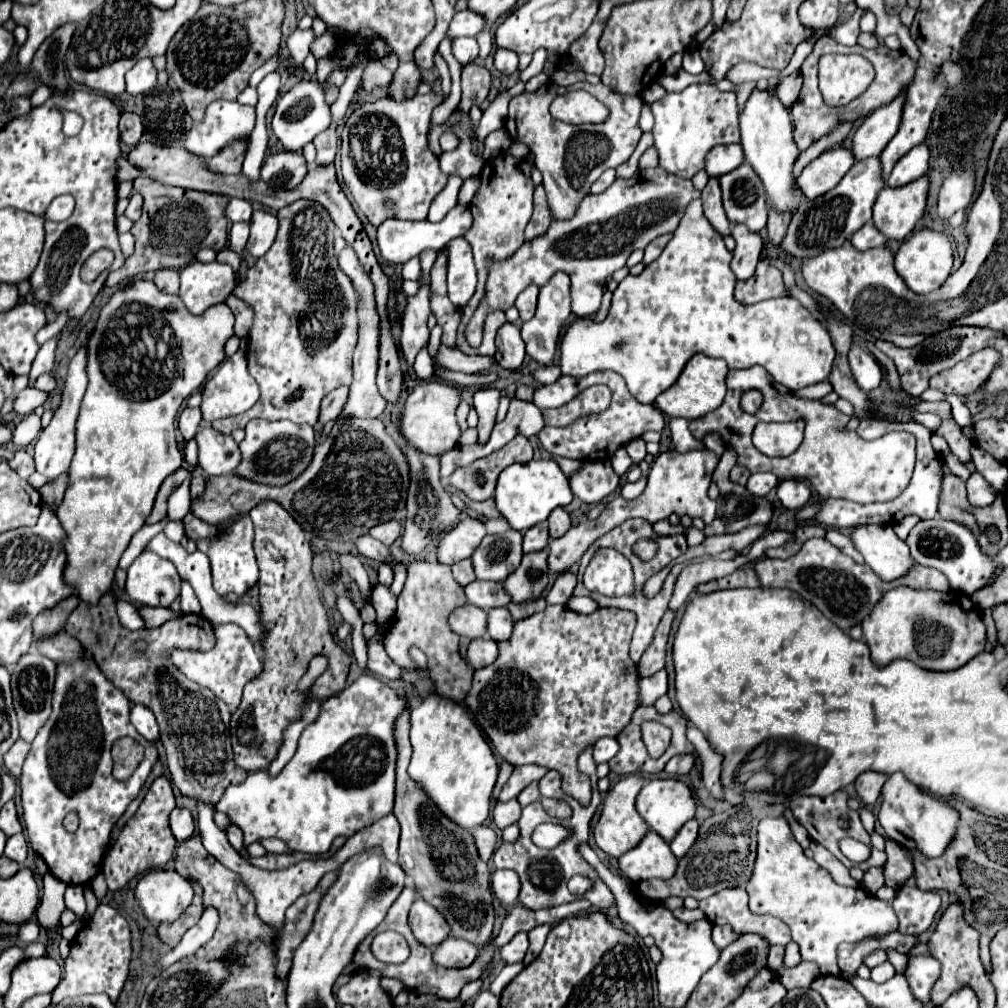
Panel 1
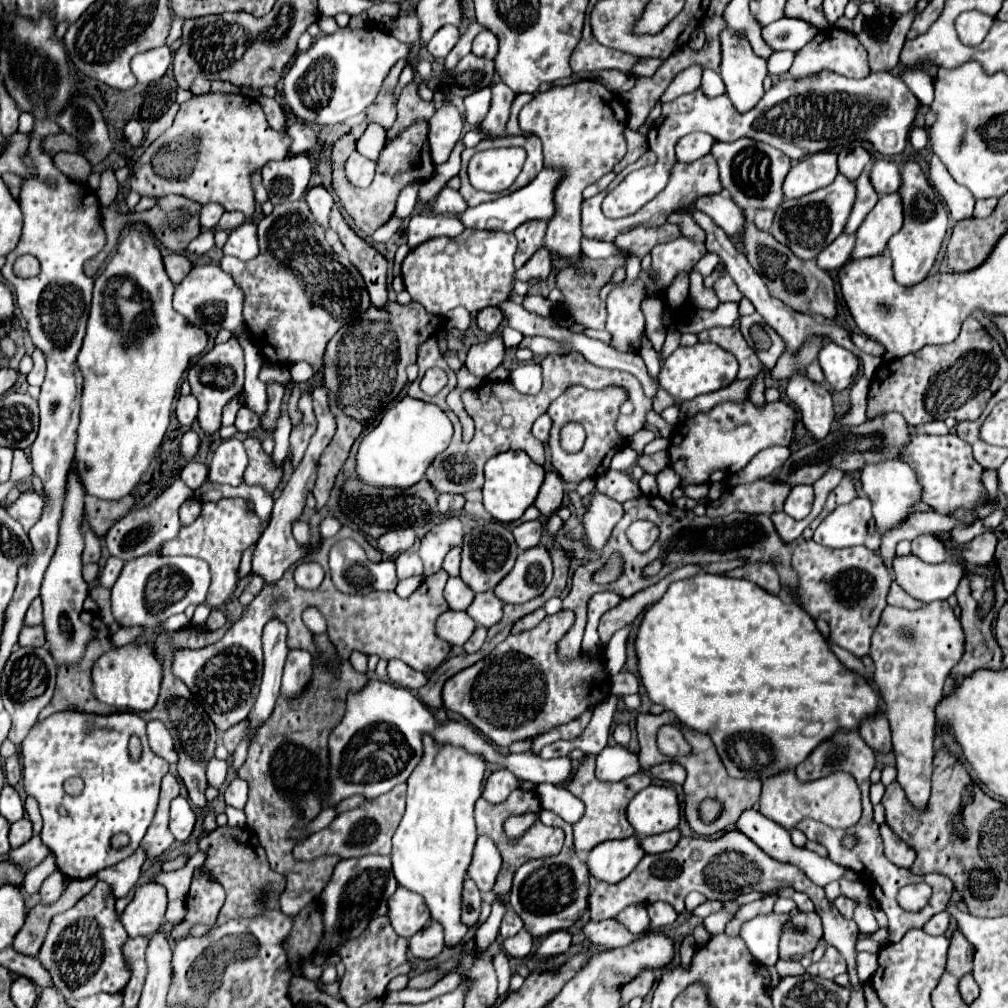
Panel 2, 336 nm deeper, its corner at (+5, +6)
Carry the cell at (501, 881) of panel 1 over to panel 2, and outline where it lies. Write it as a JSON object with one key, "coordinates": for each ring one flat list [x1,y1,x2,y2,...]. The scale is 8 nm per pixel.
{"coordinates":[[480,836,474,846,472,864,468,866,468,876,476,882,480,892,490,892,496,884,496,876,502,868,502,856,488,836]]}

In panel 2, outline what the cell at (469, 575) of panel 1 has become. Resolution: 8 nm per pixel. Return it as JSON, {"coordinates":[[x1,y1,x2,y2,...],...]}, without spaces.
{"coordinates":[[456,546,456,548,452,548,448,554,446,554,446,558,444,558,444,564,442,564,442,568,450,574,450,576,458,576,458,568,460,568,460,546]]}

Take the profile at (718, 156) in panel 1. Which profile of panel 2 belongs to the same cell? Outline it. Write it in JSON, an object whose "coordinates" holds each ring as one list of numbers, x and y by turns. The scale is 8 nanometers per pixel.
{"coordinates":[[702,132,688,134,676,144,676,156,680,162,694,162,694,160,710,154,714,142,716,142,714,138,710,138,708,134,702,134]]}

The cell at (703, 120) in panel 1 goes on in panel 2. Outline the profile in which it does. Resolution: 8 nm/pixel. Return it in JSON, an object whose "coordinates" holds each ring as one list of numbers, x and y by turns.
{"coordinates":[[826,70,802,80,780,80,748,114,738,114,726,94,710,98,702,88,698,88,662,104,662,116,650,127,647,135,648,148,658,156,656,164,628,174,614,190,610,190,602,202,602,212,608,218,630,216,664,190,670,170,678,162,674,148,678,140,690,132,706,132,718,142,752,138,778,148,794,162,822,150,842,148,854,140,872,142,884,156,900,154,906,146,908,130,918,106,918,98,912,94,910,100,910,94,908,86,890,72,876,72,862,80,854,80]]}

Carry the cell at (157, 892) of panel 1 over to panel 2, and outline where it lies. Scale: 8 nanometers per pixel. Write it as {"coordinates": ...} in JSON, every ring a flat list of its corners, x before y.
{"coordinates":[[146,882,134,890,134,898,122,914,122,926,128,936,152,936,166,920,166,888,158,882]]}

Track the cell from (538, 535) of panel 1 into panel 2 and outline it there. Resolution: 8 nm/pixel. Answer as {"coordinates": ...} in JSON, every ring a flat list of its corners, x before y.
{"coordinates":[[530,520,530,522,522,522,518,526,514,526,512,534,516,538,516,544,520,550,528,550,534,548,540,542,540,536,544,532,544,524,542,520]]}

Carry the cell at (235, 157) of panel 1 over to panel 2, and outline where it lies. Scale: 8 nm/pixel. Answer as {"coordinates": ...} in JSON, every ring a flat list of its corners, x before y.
{"coordinates":[[202,94,182,104,172,128,154,140,134,166,130,188,140,196,180,194,200,204,218,202,228,212,240,210,246,218,254,214,256,202,250,174,270,160,288,154,290,138,268,126,260,104,242,94]]}

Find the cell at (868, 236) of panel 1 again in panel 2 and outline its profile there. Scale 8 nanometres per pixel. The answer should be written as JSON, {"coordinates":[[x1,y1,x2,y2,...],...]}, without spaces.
{"coordinates":[[844,232,842,236,838,236,838,240,834,240,834,244,830,244,828,248,824,248,818,254,818,266,822,270,830,270,830,272,838,270,840,266,844,266,850,260,854,244,856,244,856,236]]}

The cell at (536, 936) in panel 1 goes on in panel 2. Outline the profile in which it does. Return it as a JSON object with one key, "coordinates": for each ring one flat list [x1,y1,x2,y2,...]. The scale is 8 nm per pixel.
{"coordinates":[[522,930,522,932,516,934,514,938,502,940,502,948,504,948,510,956,524,958,524,956,530,952,530,948,532,948,532,936,530,936,526,930]]}

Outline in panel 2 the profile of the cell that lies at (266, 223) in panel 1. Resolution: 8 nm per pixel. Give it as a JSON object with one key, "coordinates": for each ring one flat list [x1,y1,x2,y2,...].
{"coordinates":[[244,222,236,230,230,232,228,242,224,244,224,254,236,256,240,260,250,260,258,254,258,240,256,240,256,224]]}

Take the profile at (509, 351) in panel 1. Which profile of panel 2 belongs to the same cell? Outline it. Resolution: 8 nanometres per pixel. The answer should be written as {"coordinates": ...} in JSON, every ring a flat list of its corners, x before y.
{"coordinates":[[492,306,480,310,478,316,476,316,476,324,478,324,478,328,484,330,486,334,494,334,494,332,498,332,502,320,504,320,502,310,500,310,500,308,492,308]]}

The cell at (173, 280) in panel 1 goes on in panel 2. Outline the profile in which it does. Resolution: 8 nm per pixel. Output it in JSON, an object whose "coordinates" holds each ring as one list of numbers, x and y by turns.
{"coordinates":[[168,254,164,258,164,268,166,268,168,278,174,282,174,286,178,286,186,278,186,274,192,270,192,264,182,254]]}

